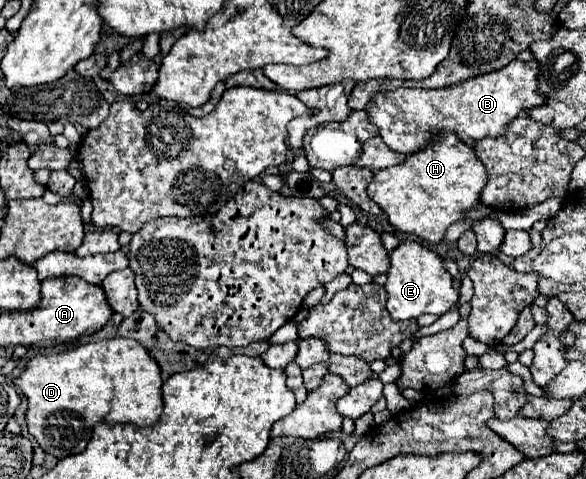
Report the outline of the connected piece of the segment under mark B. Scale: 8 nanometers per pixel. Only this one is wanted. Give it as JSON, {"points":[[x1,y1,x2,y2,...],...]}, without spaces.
{"points":[[514,59,500,71,470,77,460,85,448,85,444,89,394,89,376,93,366,105,366,113,378,127,384,143,396,153,410,155,440,131,452,131,460,141,472,145,472,141,502,135,504,127,522,111,544,105,546,99,538,93,538,71,534,61,522,63]]}

